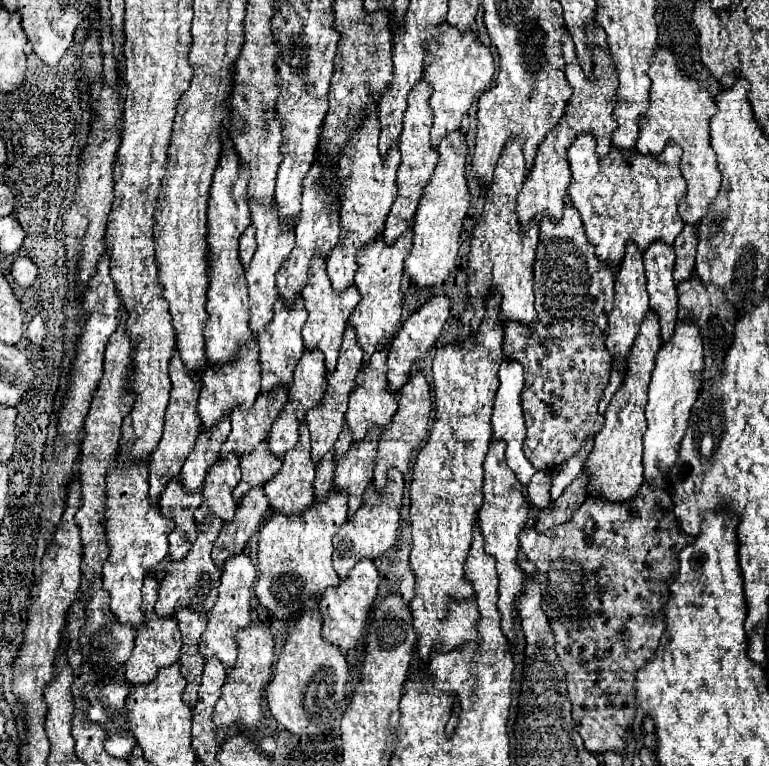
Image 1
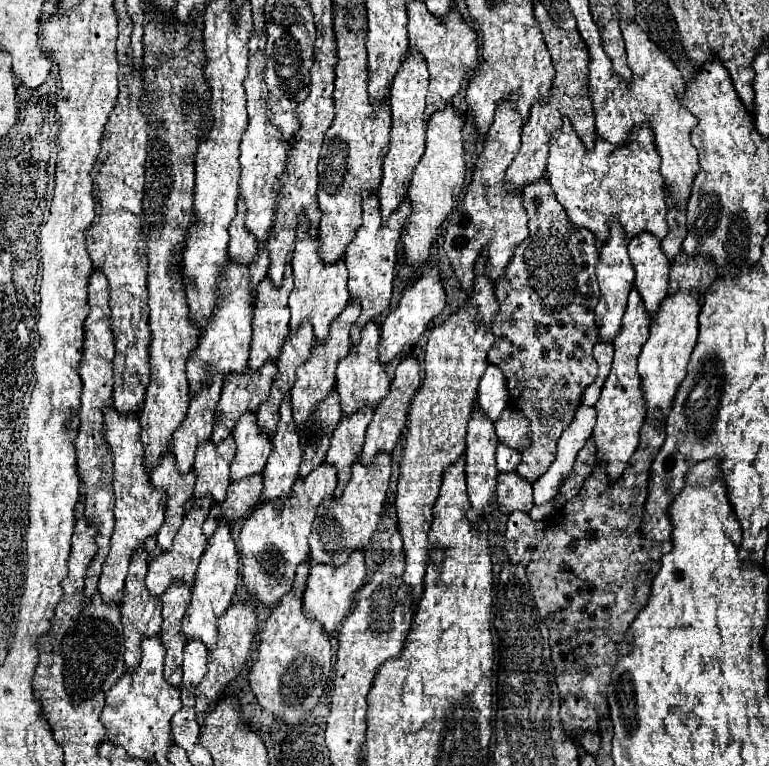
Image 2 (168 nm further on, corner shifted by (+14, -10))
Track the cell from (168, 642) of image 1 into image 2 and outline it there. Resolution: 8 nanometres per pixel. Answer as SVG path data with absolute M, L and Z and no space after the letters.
M138 548L138 552L134 554L132 562L130 562L130 570L126 576L126 586L124 586L124 598L120 604L122 610L122 626L124 626L124 662L126 662L126 672L136 670L138 662L140 662L140 644L144 638L158 638L160 636L160 624L162 624L162 616L160 616L160 608L162 602L160 598L154 598L148 594L146 586L144 586L144 578L148 572L148 556L144 552L144 548Z

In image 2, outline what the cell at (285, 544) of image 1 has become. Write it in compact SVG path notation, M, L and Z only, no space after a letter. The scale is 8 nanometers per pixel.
M328 464L318 466L306 478L298 478L290 498L278 498L260 504L242 526L240 532L240 556L244 564L242 580L246 592L256 598L264 608L278 606L280 598L290 592L296 568L310 562L308 536L316 510L324 498L330 498L336 488L336 470Z

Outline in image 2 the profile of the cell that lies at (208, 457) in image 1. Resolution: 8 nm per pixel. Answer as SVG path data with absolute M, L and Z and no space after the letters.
M214 374L212 384L204 386L198 398L192 398L186 420L172 438L172 454L176 458L176 470L180 474L188 474L194 464L194 454L198 444L208 442L214 426L214 412L218 406L220 390L222 390L222 376Z

